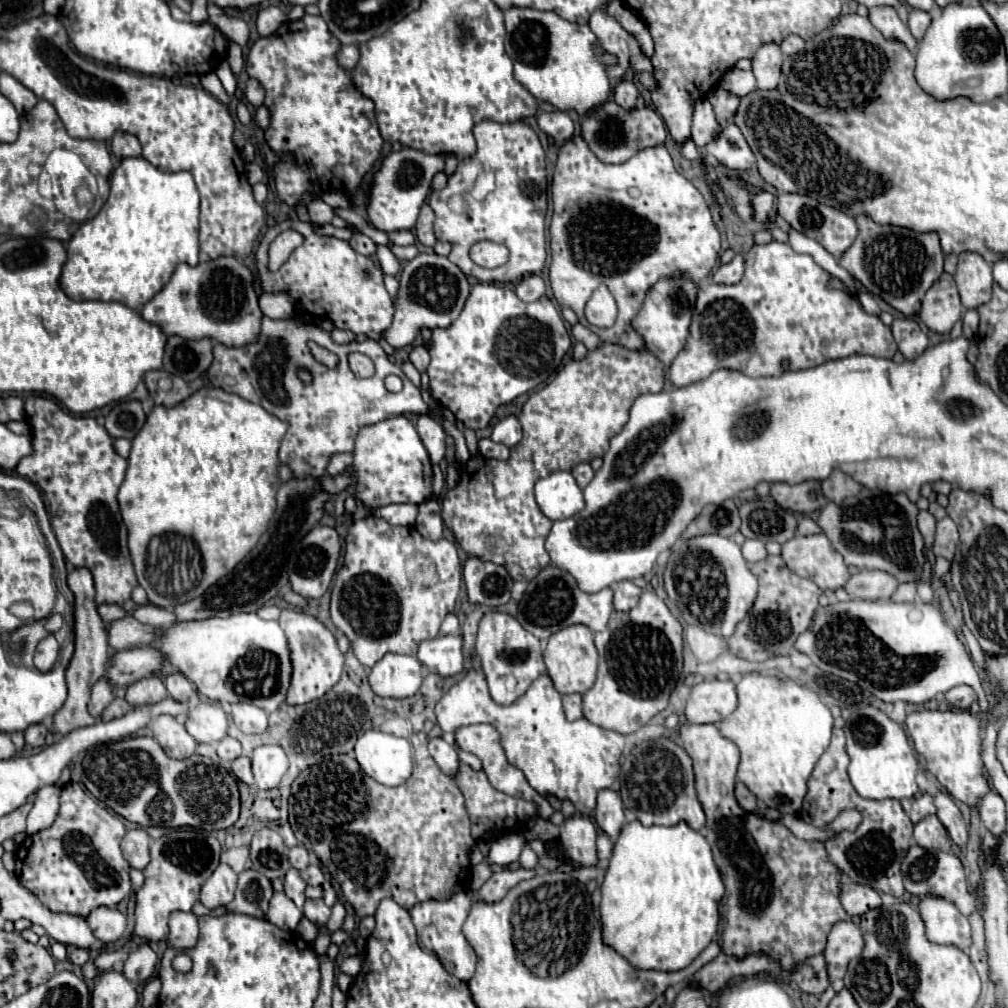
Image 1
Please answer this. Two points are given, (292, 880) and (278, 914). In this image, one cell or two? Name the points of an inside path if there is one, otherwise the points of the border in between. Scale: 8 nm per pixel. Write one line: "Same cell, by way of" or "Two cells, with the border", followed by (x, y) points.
Two cells, with the border (284, 892), (285, 895), (289, 897), (289, 899), (293, 900), (293, 903), (295, 903), (295, 905), (299, 909), (303, 910)

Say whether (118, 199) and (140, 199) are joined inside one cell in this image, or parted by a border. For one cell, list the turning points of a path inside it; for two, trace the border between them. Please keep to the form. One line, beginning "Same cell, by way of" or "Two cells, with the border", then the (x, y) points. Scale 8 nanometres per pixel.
Same cell, by way of (129, 198)

